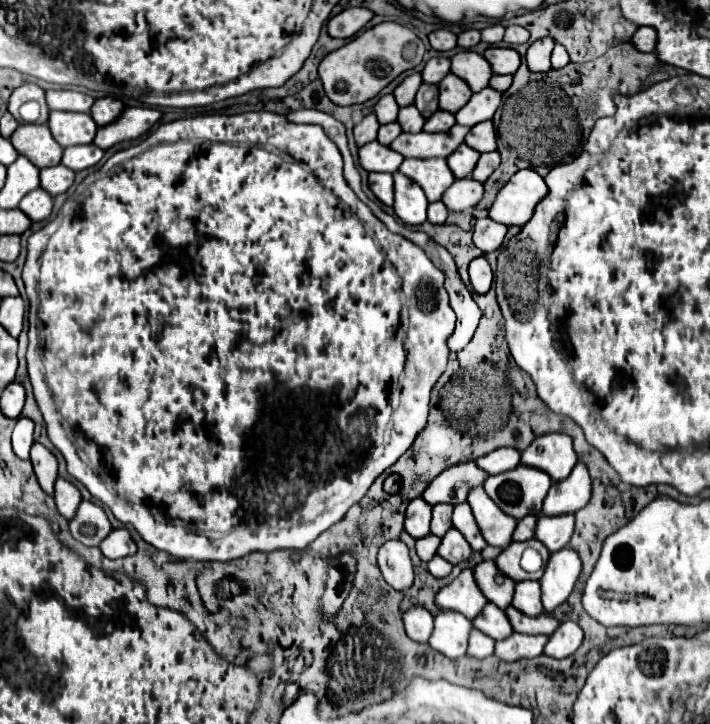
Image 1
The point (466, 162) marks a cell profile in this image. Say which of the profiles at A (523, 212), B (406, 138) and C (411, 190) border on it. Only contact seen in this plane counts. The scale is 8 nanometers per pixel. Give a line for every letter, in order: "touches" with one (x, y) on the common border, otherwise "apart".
A: apart
B: touches (455, 151)
C: apart

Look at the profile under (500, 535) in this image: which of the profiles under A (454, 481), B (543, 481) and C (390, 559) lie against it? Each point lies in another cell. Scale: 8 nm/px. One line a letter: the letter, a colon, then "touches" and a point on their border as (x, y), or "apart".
A: touches (470, 491)
B: touches (497, 505)
C: apart

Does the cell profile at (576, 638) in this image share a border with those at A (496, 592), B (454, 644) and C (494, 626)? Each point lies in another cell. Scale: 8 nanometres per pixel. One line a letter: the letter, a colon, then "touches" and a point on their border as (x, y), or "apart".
A: apart
B: apart
C: apart

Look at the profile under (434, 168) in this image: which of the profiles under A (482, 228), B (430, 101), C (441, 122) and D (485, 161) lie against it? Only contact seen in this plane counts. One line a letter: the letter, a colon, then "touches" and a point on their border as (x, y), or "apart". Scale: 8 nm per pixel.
A: apart
B: apart
C: apart
D: apart

